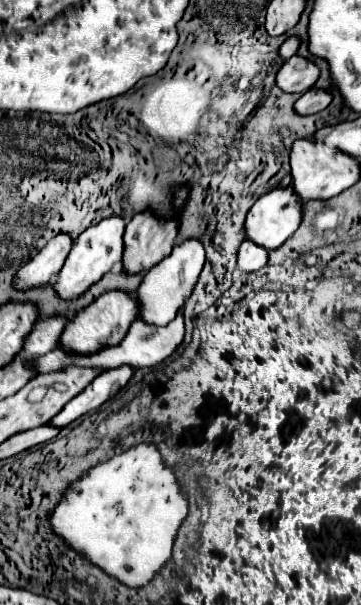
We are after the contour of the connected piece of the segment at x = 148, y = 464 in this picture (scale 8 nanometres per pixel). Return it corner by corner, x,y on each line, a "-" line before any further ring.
141,443
129,451
123,451
121,455
115,455
107,463
89,469
77,483
73,483
51,515
51,527
75,551
85,555
91,563
99,565
105,573
113,575
127,587
143,587
171,557
177,529
185,517
187,497
181,493
173,471
165,467
153,443

